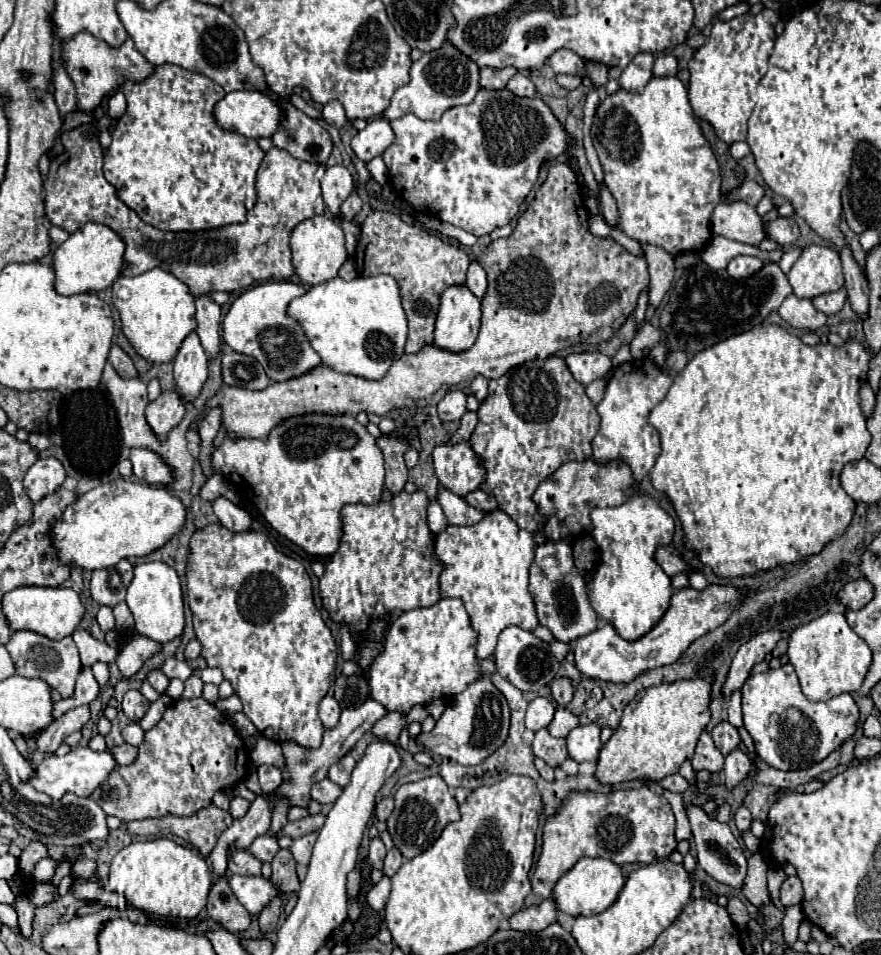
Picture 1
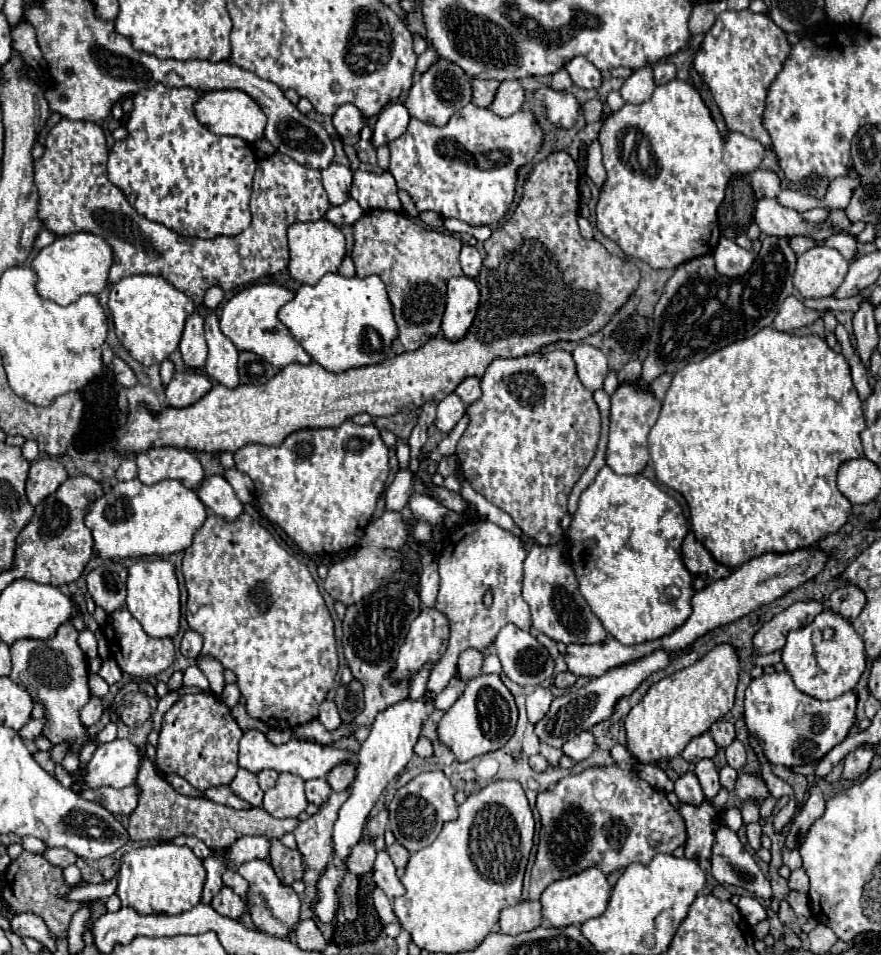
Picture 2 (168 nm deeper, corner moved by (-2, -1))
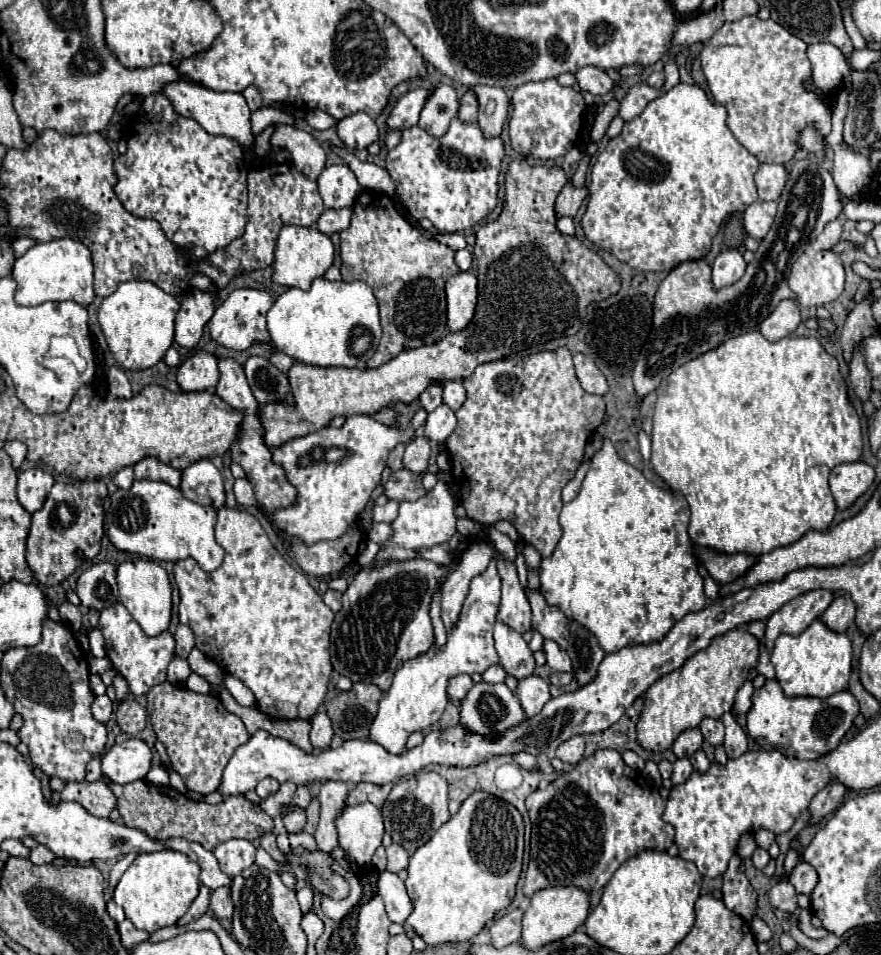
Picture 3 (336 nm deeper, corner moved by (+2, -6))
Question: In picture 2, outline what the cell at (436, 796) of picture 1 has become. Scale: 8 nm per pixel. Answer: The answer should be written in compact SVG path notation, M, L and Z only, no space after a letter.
M443 771L421 773L395 791L395 797L389 803L389 829L399 843L387 847L387 853L393 859L395 867L405 867L411 853L431 845L437 839L443 823L457 819L457 803L453 795L455 789Z

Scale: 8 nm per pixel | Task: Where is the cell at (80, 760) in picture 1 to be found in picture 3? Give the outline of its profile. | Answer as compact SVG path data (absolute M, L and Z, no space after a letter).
M131 738L111 746L101 758L103 776L115 784L143 780L151 768L151 750L143 740Z

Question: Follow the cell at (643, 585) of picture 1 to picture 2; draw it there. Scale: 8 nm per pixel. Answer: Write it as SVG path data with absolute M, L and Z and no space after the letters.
M607 465L597 473L593 483L581 493L577 511L567 529L571 545L571 567L579 583L579 591L591 611L603 623L607 633L623 645L637 645L671 635L693 613L691 597L695 593L695 575L685 569L681 543L689 533L689 521L681 505L663 493L651 479L639 475L617 475Z

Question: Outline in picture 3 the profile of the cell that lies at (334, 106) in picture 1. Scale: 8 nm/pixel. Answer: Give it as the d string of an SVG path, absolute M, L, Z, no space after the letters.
M357 112L337 122L337 134L347 148L363 150L377 140L379 130L373 118L369 118L365 112Z

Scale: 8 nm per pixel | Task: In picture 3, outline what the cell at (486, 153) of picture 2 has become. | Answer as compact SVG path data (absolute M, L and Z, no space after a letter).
M453 118L447 134L441 138L427 134L419 126L411 126L409 130L403 130L401 142L387 152L385 162L387 162L387 172L395 182L397 198L403 202L403 206L409 210L409 214L415 220L429 218L439 232L463 232L467 228L477 226L483 218L487 218L495 210L497 192L499 192L497 180L503 158L505 158L505 148L499 136L487 138L479 128L479 124Z

